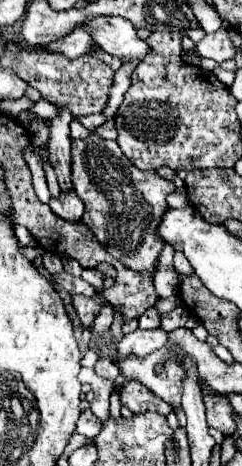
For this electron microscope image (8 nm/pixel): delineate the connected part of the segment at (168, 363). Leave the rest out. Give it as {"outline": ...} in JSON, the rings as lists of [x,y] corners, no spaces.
{"outline":[[[161,348],[157,352],[151,352],[151,356],[139,358],[139,356],[127,356],[125,360],[117,362],[117,352],[113,354],[113,364],[119,366],[125,380],[141,380],[145,384],[153,384],[153,390],[159,392],[159,398],[163,398],[171,406],[181,406],[181,366],[175,362],[175,356],[169,352],[169,348]]]}

